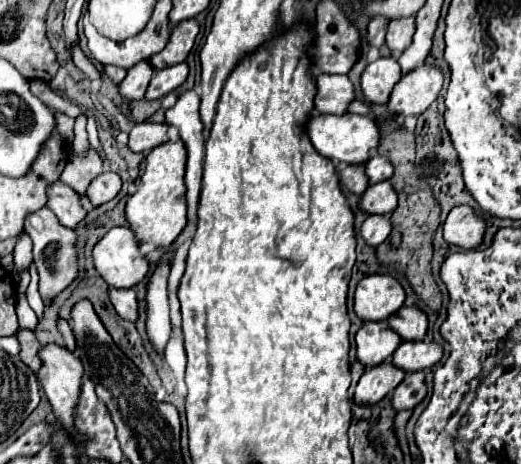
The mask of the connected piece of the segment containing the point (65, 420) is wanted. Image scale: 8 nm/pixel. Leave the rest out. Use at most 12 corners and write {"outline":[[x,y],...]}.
{"outline":[[59,344],[39,348],[39,384],[73,434],[83,366]]}

